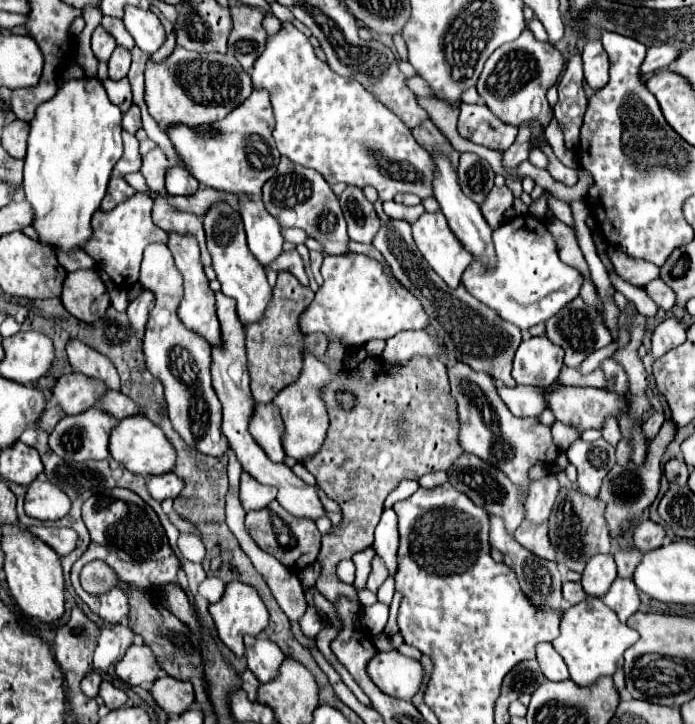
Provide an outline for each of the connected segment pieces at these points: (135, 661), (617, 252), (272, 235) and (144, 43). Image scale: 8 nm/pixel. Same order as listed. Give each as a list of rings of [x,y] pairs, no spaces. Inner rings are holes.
[[[130,645],[124,657],[114,665],[114,671],[128,685],[146,685],[156,679],[160,667],[156,667],[156,659],[146,645]]]
[[[608,245],[608,257],[614,265],[614,271],[628,283],[632,285],[640,285],[644,287],[648,281],[656,279],[660,273],[658,273],[658,267],[648,263],[648,261],[642,261],[642,259],[634,259],[634,257],[628,257],[618,245]]]
[[[240,197],[238,207],[244,221],[248,247],[252,255],[256,255],[258,261],[266,267],[270,261],[274,261],[282,253],[284,237],[282,237],[280,223],[266,211],[262,201]]]
[[[126,5],[122,21],[124,21],[126,31],[134,37],[136,45],[148,55],[152,55],[166,39],[160,19],[150,9]]]

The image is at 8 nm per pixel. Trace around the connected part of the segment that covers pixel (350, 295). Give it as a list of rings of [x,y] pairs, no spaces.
[[[346,253],[344,257],[324,257],[322,277],[322,287],[300,319],[300,329],[306,335],[324,333],[330,341],[338,339],[346,347],[362,347],[372,339],[388,339],[402,329],[428,327],[428,317],[420,301],[402,285],[392,287],[382,265],[366,255]]]

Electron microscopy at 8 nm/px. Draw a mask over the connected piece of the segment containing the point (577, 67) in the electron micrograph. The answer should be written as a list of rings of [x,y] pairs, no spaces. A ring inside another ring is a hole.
[[[576,53],[568,59],[564,75],[558,83],[558,103],[554,107],[556,121],[560,129],[564,131],[566,147],[576,149],[580,141],[580,127],[582,127],[582,117],[588,107],[588,99],[584,95],[584,77],[582,77],[582,57]]]

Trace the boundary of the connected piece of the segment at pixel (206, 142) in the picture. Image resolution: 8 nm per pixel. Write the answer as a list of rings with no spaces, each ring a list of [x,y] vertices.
[[[254,89],[252,95],[232,109],[222,121],[200,127],[178,123],[168,127],[166,133],[182,165],[198,183],[234,195],[260,195],[262,185],[276,173],[280,161],[280,153],[272,137],[272,125],[274,115],[270,93],[266,89]]]

